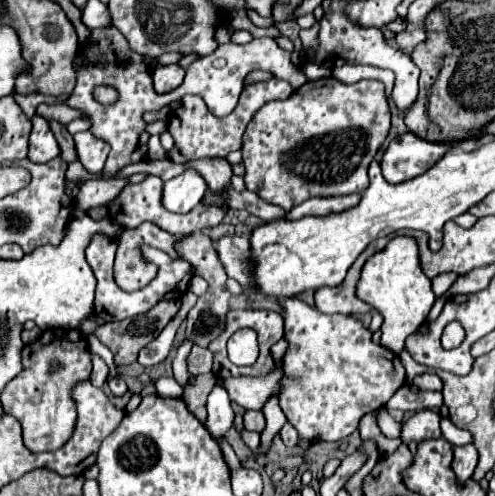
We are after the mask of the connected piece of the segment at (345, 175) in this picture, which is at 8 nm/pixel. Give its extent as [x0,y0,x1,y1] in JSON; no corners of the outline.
[241,76,390,210]

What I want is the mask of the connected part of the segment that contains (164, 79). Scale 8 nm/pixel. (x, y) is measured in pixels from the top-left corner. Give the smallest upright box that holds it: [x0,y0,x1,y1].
[152,64,184,94]

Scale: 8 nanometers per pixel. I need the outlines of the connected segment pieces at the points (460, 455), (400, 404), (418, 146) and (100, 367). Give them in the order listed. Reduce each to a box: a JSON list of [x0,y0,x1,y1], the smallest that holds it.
[[452,444,478,480],[388,386,444,412],[382,132,452,184],[90,356,108,388]]

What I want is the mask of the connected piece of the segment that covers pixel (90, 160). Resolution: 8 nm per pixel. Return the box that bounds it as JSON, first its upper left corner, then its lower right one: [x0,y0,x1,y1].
[74,132,110,172]

